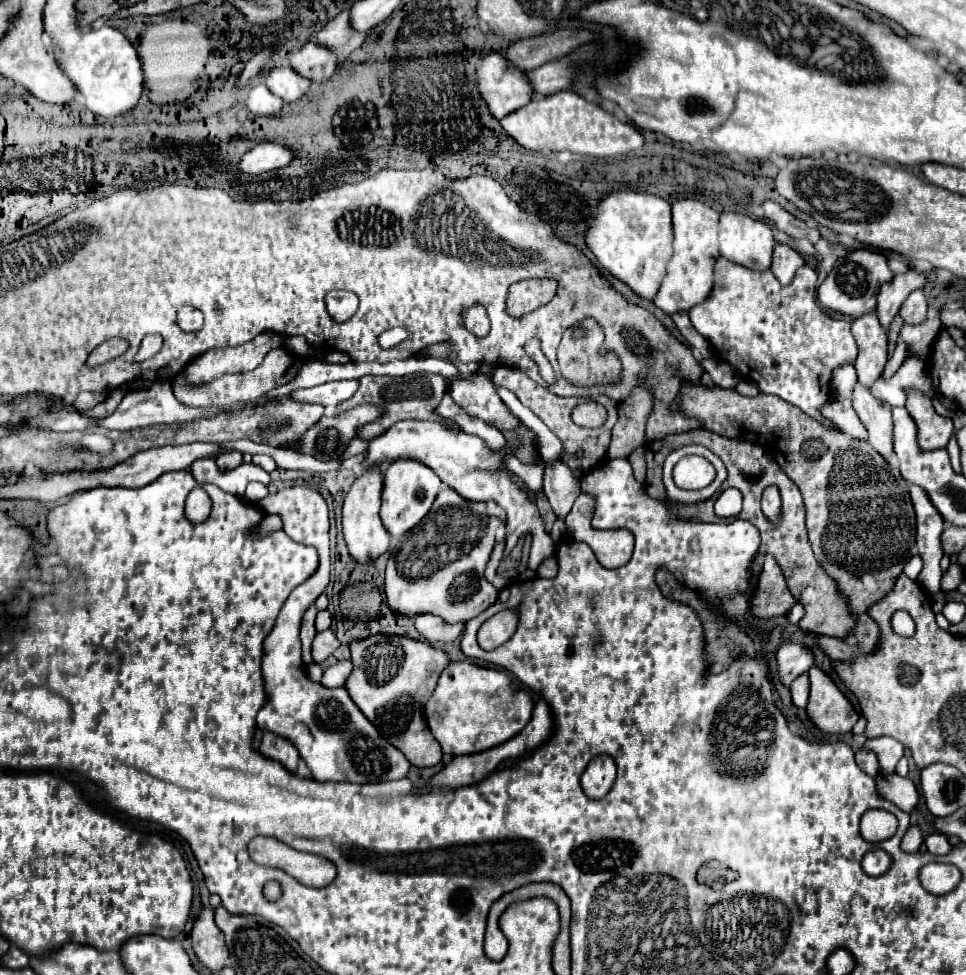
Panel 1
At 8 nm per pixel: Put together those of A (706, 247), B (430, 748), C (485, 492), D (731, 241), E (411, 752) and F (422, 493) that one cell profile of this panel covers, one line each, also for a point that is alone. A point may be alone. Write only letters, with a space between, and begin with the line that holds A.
A
B E
C
D
F

